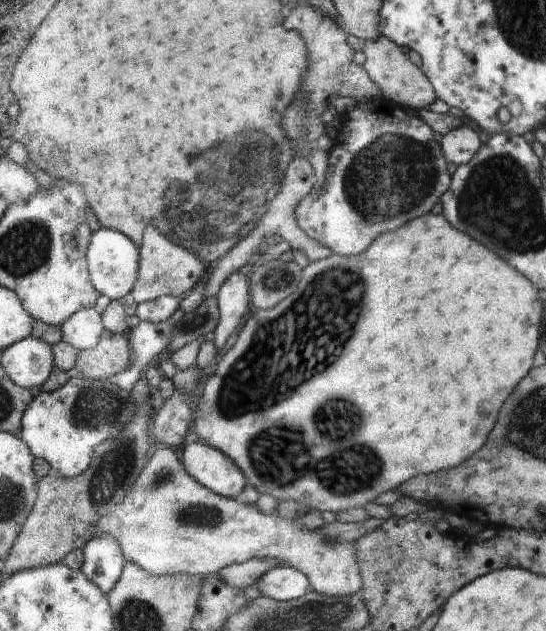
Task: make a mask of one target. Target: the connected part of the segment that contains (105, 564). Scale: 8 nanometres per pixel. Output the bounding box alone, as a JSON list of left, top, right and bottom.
[80,535,126,593]

